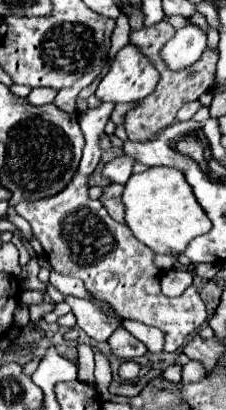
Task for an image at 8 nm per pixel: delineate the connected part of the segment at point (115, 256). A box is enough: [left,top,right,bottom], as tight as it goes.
[17,180,207,352]

